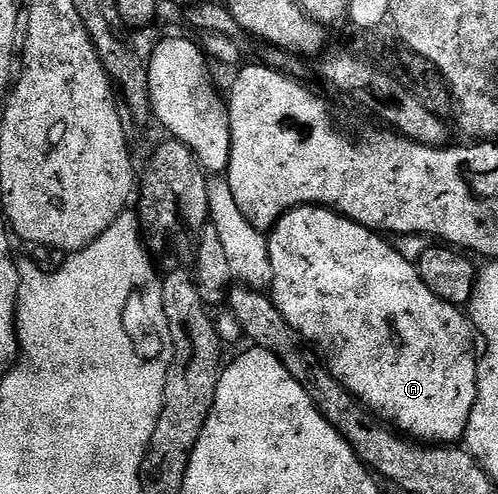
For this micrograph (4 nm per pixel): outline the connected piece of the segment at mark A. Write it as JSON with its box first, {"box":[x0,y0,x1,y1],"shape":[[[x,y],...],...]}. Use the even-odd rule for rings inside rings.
{"box":[268,206,478,444],"shape":[[[295,206],[279,220],[273,230],[269,231],[268,241],[272,264],[269,297],[281,312],[282,318],[288,320],[288,324],[302,335],[303,342],[312,347],[313,353],[320,359],[326,371],[347,392],[353,394],[367,410],[381,416],[387,423],[393,424],[403,435],[426,444],[457,443],[465,435],[468,420],[472,416],[472,408],[478,399],[476,331],[469,317],[459,307],[440,300],[440,296],[436,296],[436,292],[432,292],[432,288],[428,288],[428,284],[420,280],[417,265],[411,259],[409,262],[396,247],[389,246],[386,243],[389,241],[383,235],[356,224],[343,214],[337,214],[335,210],[327,210],[325,206]]]}

